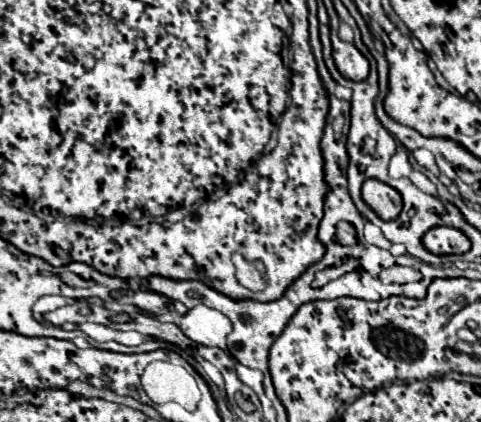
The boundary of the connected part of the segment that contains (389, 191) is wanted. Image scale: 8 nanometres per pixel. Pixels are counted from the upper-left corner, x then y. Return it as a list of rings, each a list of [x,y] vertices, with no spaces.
[[[366,179],[364,181],[362,199],[384,221],[392,221],[400,215],[400,209],[402,209],[400,193],[378,179]]]

